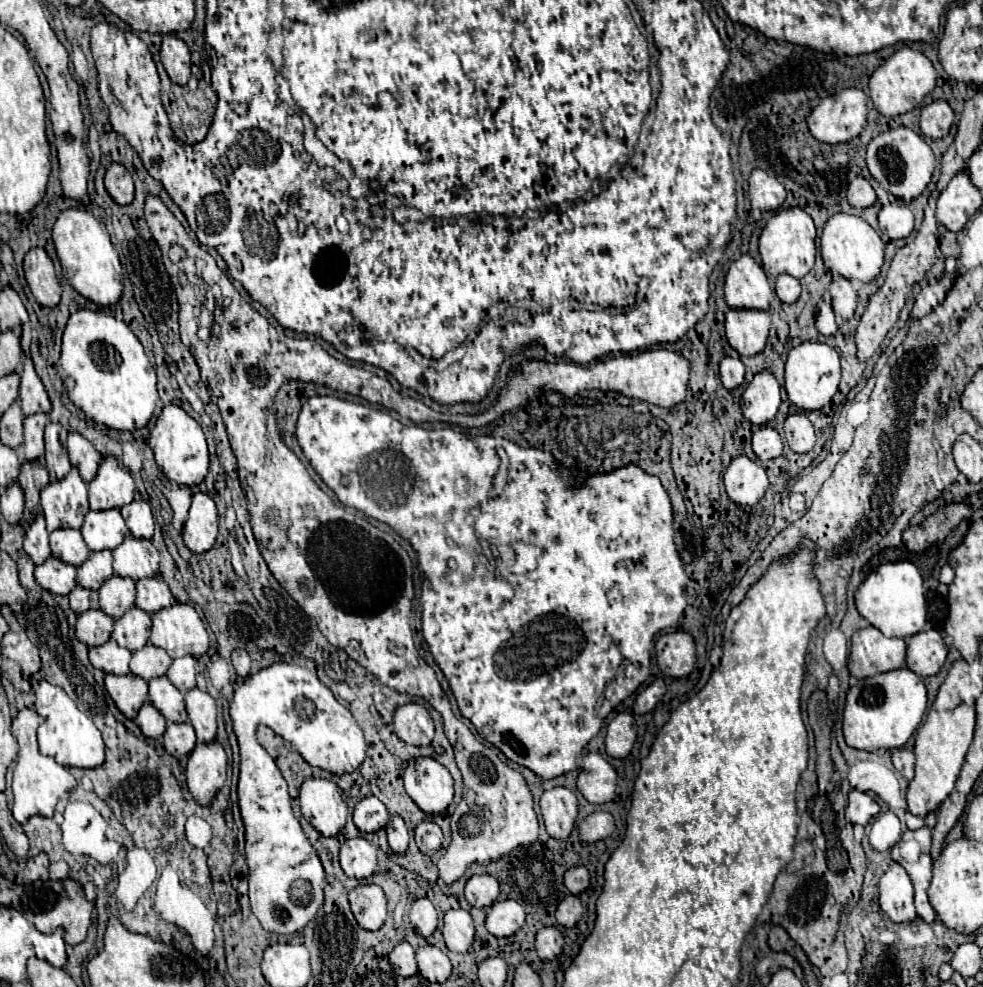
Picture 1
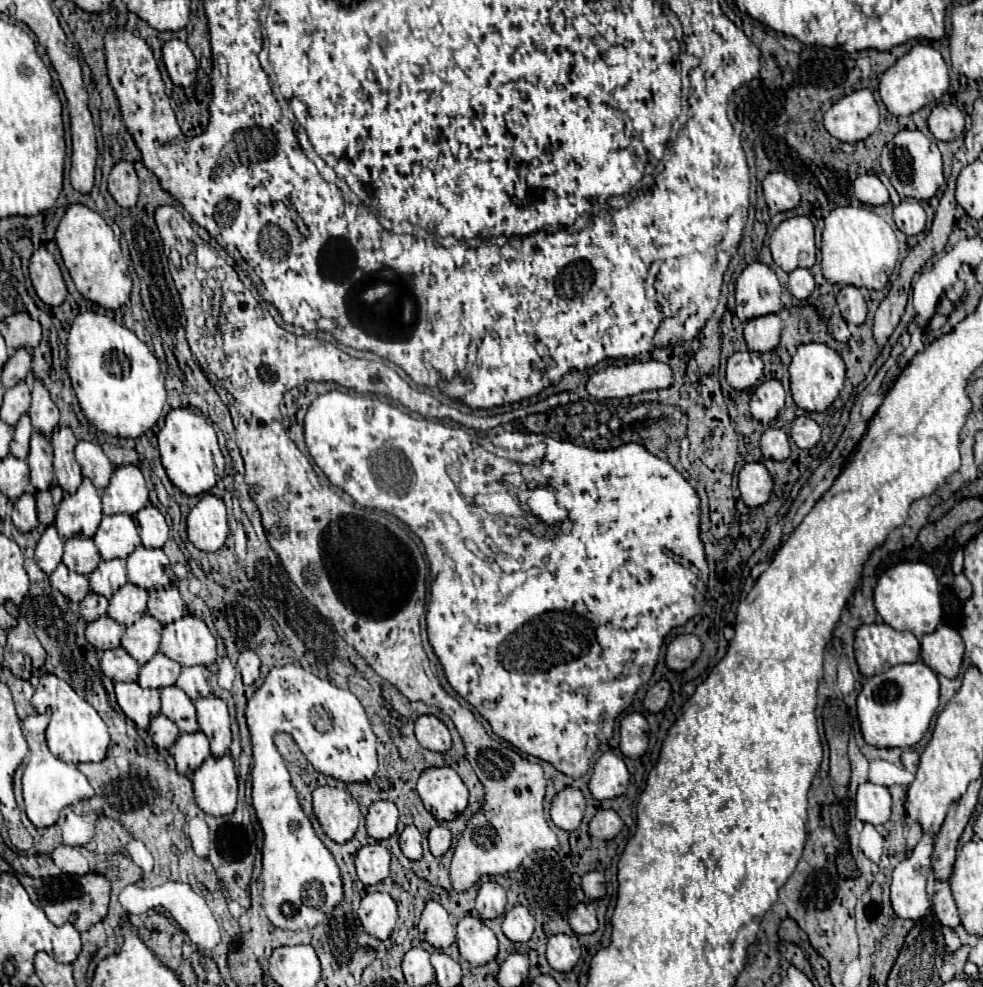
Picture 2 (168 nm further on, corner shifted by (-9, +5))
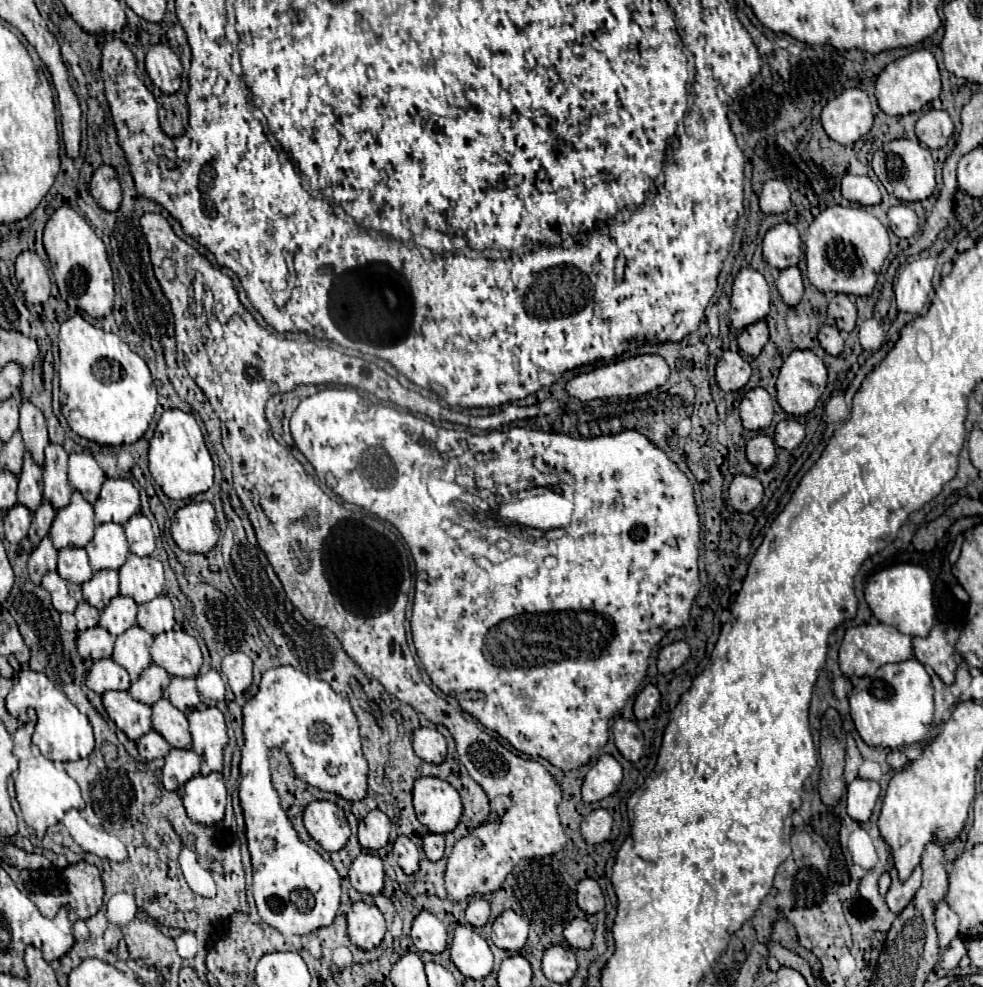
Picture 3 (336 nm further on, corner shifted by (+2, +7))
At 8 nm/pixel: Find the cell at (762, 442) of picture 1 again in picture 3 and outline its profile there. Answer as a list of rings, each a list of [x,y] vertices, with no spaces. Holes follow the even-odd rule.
[[[756,435],[746,445],[746,457],[754,467],[770,469],[776,463],[776,447],[768,435]]]

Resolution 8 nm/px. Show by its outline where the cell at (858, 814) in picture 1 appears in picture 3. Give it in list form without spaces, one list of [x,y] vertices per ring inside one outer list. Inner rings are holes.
[[[854,779],[847,786],[847,813],[858,823],[864,823],[870,819],[872,809],[876,805],[876,799],[880,795],[880,785],[876,781],[866,779]]]

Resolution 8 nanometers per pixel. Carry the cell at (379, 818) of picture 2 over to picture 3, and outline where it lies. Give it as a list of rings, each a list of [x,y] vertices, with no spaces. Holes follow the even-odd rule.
[[[378,809],[370,811],[358,827],[360,845],[364,849],[382,849],[382,847],[386,847],[390,827],[392,827],[392,823],[388,821],[388,817],[384,817],[384,813],[380,813]]]

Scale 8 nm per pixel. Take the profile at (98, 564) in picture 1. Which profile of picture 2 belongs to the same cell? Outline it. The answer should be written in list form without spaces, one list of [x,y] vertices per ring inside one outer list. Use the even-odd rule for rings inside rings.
[[[101,559],[97,569],[93,573],[89,573],[89,583],[91,583],[91,591],[97,595],[105,595],[107,599],[111,599],[111,595],[123,585],[127,583],[127,575],[125,575],[125,559]]]

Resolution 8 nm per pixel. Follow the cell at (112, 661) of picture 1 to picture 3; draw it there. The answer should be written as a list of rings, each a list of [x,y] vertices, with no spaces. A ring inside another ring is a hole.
[[[100,659],[100,661],[94,661],[86,677],[86,687],[98,695],[106,691],[128,691],[130,677],[126,669],[116,665],[112,659]]]

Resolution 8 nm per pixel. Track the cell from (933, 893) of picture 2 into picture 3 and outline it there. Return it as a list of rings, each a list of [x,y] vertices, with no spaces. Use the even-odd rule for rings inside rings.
[[[942,901],[942,903],[936,907],[936,932],[940,949],[950,947],[952,939],[958,937],[958,923],[960,923],[958,915]]]

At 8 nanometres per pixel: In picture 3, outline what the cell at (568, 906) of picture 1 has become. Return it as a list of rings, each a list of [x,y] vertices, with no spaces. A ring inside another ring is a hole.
[[[576,919],[564,929],[564,937],[566,937],[568,947],[574,951],[576,949],[590,949],[592,939],[594,939],[594,931],[586,919]]]

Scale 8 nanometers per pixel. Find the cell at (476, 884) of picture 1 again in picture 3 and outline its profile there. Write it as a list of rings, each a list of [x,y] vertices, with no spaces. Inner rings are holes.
[[[476,899],[472,903],[468,903],[468,909],[466,909],[466,921],[472,925],[472,927],[482,927],[488,923],[488,917],[490,917],[490,905],[484,901],[484,899]]]

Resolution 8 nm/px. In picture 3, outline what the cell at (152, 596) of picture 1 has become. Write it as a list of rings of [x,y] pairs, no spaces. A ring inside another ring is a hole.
[[[160,595],[138,607],[138,625],[150,635],[170,631],[174,623],[174,607],[166,595]]]

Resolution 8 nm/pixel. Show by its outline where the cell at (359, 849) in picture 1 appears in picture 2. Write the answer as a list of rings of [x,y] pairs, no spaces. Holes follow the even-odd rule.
[[[383,843],[363,845],[355,853],[355,867],[357,875],[365,885],[375,885],[389,875],[391,853]]]

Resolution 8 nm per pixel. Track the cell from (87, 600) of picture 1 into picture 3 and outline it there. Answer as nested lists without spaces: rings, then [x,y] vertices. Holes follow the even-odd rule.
[[[82,601],[76,607],[76,621],[78,621],[78,631],[86,631],[90,627],[96,627],[100,621],[100,611],[92,609],[92,605],[88,605],[86,601]]]

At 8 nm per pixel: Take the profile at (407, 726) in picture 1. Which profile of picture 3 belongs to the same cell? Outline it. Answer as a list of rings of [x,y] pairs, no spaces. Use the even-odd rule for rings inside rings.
[[[420,727],[412,737],[412,745],[416,755],[426,763],[442,763],[446,759],[446,739],[436,729]]]

